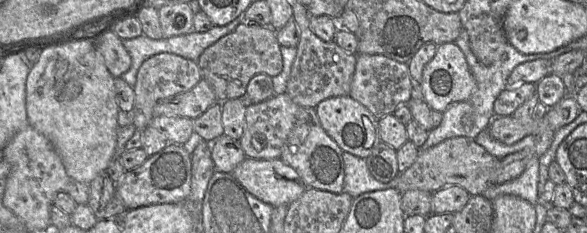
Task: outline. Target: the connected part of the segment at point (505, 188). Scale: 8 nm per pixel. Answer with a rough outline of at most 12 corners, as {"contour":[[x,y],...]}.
{"contour":[[539,157],[520,176],[490,186],[482,196],[492,202],[511,194],[538,203]]}

